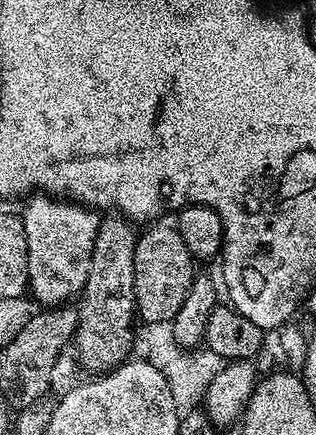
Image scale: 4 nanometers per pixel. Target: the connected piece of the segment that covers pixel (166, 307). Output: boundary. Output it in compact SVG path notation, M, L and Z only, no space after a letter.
M149 224L144 227L137 235L137 243L135 244L134 254L134 296L136 298L136 313L139 315L142 323L151 322L170 322L172 323L175 312L179 312L179 308L183 308L183 300L187 300L187 292L193 283L193 276L195 273L195 259L193 254L187 248L187 244L183 244L183 236L179 236L176 225L169 224L169 226L157 226L161 224Z

